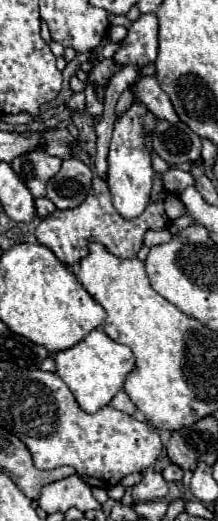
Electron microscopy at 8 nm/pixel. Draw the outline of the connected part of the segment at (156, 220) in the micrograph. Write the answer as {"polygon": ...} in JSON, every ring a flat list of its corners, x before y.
{"polygon":[[99,175,93,177,93,185,91,191,87,195,87,199,73,209,65,209,65,211,53,211,49,217,45,217,35,235,39,239,39,243,43,243,45,247,49,247,63,263,73,265,77,263,81,257,87,255,87,245,91,241,99,241,107,247,107,251,111,251,117,257,135,257,139,253,139,249,143,247,143,237,147,231,161,231,167,229,169,225,169,217,165,213,165,207,161,201,153,201,145,207,145,211,135,217,135,219,123,219,111,201,111,193,109,187,105,183,105,179,101,179]]}

